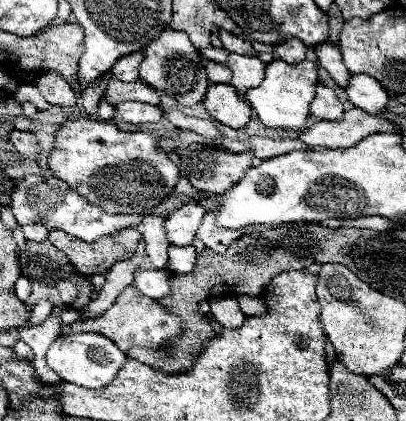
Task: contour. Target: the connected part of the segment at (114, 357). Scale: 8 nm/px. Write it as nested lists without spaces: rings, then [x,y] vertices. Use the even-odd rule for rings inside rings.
[[[61,334],[47,350],[47,366],[59,374],[63,382],[79,384],[85,388],[103,388],[111,384],[127,356],[105,336],[101,334]]]

